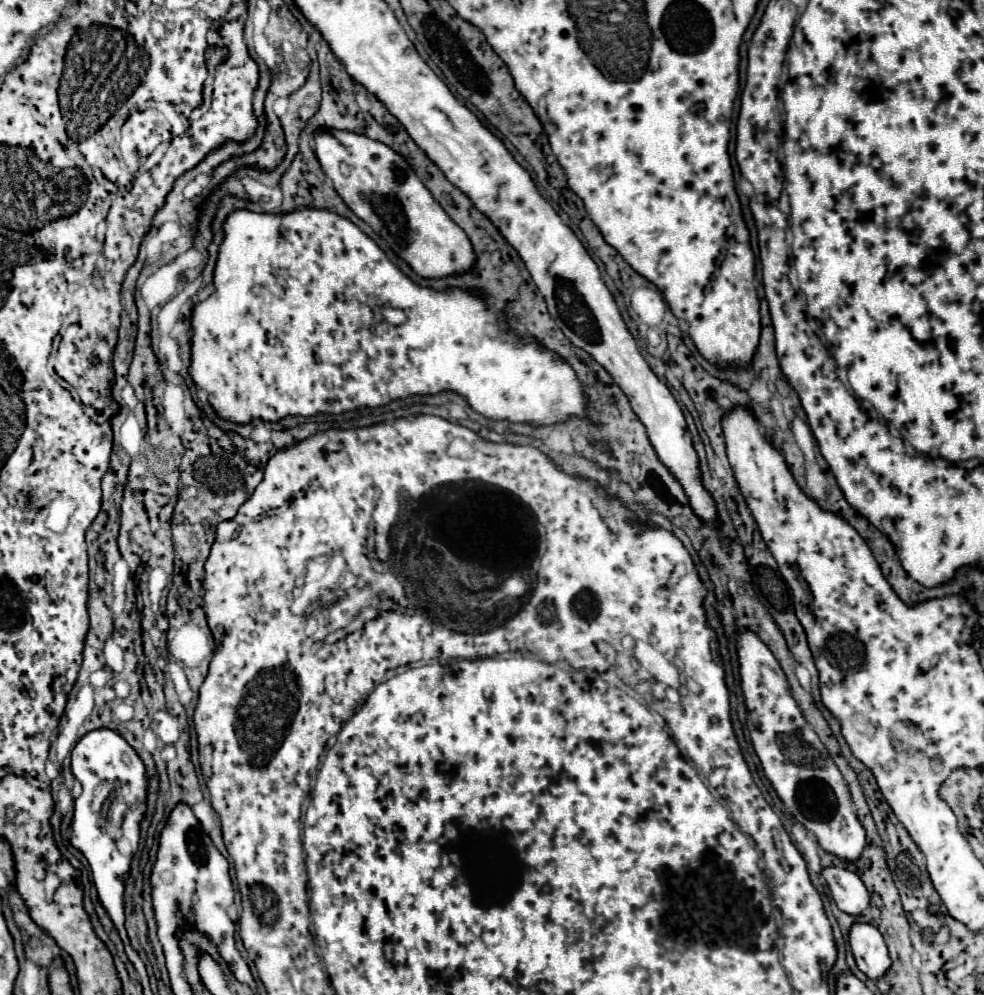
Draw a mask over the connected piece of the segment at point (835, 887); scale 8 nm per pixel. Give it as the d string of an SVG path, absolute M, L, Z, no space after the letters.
M823 869L823 877L833 893L837 907L847 915L863 915L869 907L869 893L859 877L847 869Z

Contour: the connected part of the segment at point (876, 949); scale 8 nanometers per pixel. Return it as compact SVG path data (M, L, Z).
M855 923L849 933L849 945L857 967L869 979L881 979L889 971L891 959L887 953L887 945L883 941L883 935L873 925Z

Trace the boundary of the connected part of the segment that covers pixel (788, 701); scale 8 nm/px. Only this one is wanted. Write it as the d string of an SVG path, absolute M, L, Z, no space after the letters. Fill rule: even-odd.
M743 631L739 633L739 663L741 663L741 687L743 687L743 695L745 695L745 705L747 705L747 725L751 729L751 741L755 747L755 753L761 761L761 767L767 775L767 779L773 783L777 795L781 797L781 801L785 803L785 807L789 809L789 813L805 825L805 829L809 833L813 833L819 841L819 845L849 863L855 863L861 855L861 851L865 849L867 841L865 841L865 829L857 819L855 807L851 807L851 793L849 787L841 775L841 771L837 769L837 765L833 763L833 759L827 755L825 757L825 747L821 741L817 741L817 733L809 727L809 723L805 721L797 701L791 697L789 693L789 685L785 681L785 673L781 669L781 665L777 663L777 659L773 657L773 653L769 651L769 647L751 631ZM763 669L769 669L773 675L779 677L779 683L783 685L783 689L771 687L767 685L765 677L763 677Z

